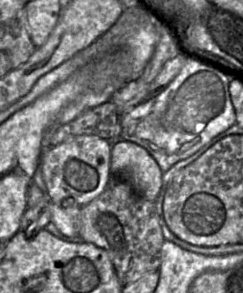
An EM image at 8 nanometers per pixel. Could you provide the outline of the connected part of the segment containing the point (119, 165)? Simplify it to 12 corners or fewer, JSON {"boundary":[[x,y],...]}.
{"boundary":[[114,140],[111,172],[156,202],[162,170],[145,148]]}

